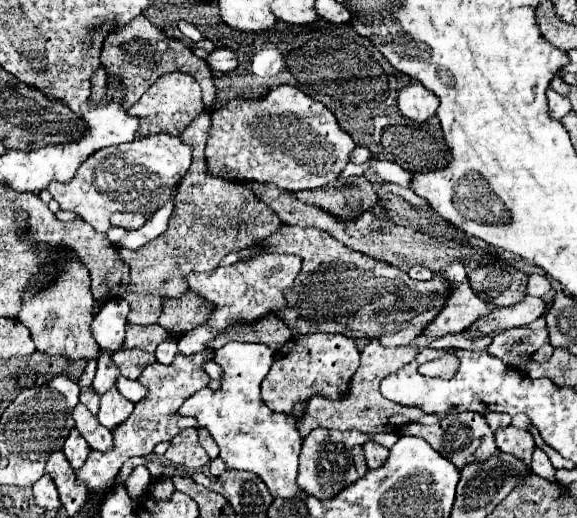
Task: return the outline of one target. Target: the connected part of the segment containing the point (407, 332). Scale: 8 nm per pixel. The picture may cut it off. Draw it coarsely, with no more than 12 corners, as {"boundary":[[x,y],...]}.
{"boundary":[[284,224],[260,252],[302,270],[276,316],[328,332],[408,346],[444,284]]}

